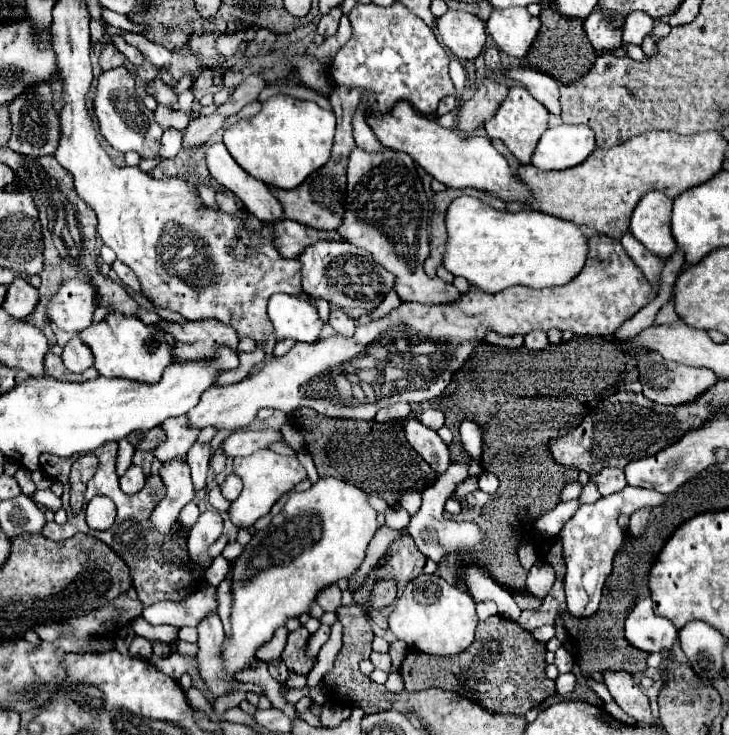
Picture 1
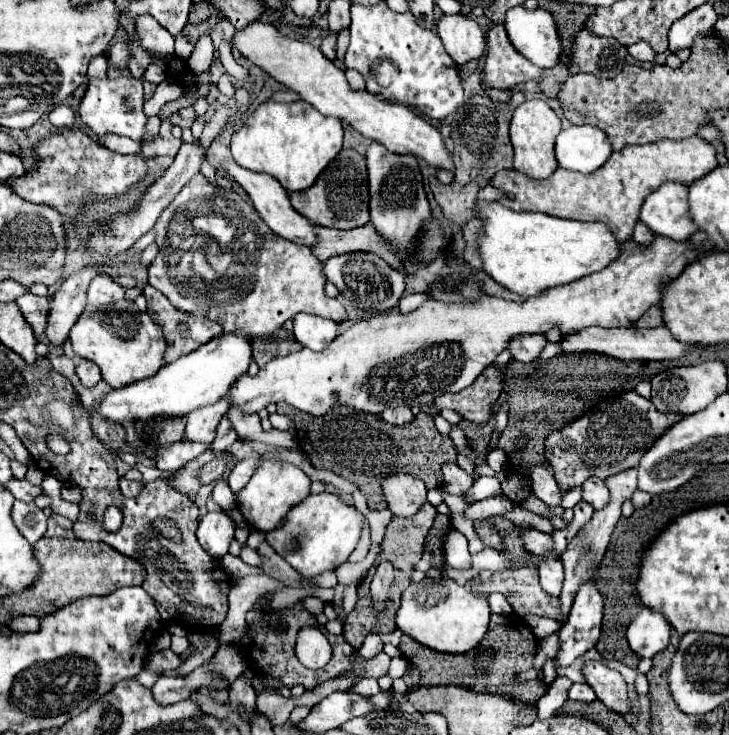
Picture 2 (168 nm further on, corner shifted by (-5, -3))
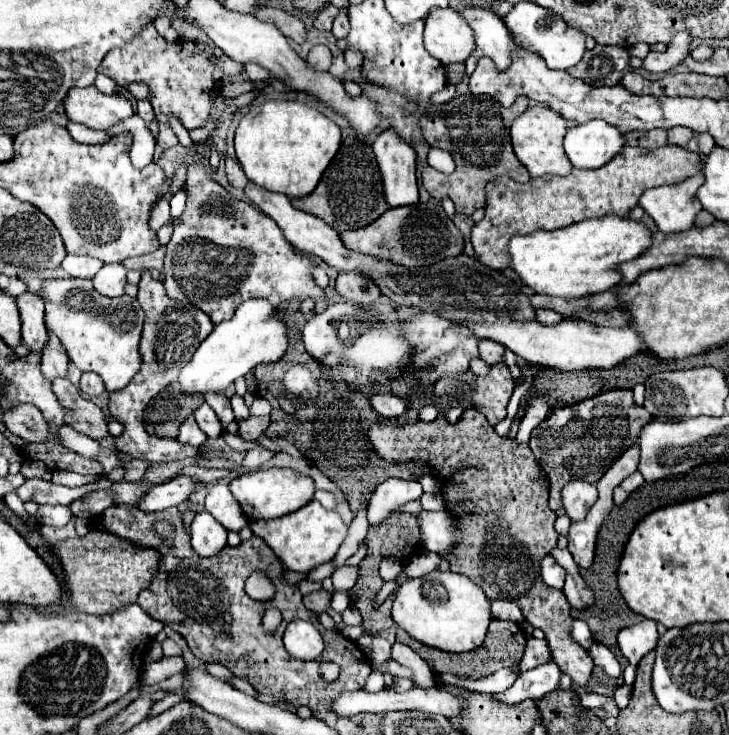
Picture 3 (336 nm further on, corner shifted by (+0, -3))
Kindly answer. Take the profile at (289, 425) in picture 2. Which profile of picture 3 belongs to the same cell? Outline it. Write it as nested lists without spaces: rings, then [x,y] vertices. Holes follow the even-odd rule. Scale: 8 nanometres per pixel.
[[[247,417],[247,419],[239,419],[237,425],[243,441],[255,441],[259,435],[265,433],[269,425],[269,417]]]

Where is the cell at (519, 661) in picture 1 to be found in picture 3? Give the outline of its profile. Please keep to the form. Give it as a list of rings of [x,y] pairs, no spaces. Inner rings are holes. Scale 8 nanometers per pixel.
[[[493,619],[493,621],[491,621],[485,643],[483,643],[479,649],[469,651],[469,653],[447,653],[447,651],[429,647],[429,645],[423,645],[423,643],[415,641],[413,637],[409,637],[409,633],[403,631],[403,629],[397,629],[397,641],[399,641],[399,643],[405,643],[405,645],[409,645],[409,647],[413,647],[413,649],[427,661],[427,665],[431,667],[431,671],[433,671],[435,675],[441,675],[441,673],[455,673],[455,675],[469,677],[469,679],[483,679],[483,677],[493,675],[495,671],[499,671],[499,669],[503,669],[503,667],[517,665],[517,663],[521,661],[521,655],[523,655],[523,651],[525,651],[525,643],[527,643],[525,633],[523,633],[523,629],[521,629],[517,623],[499,621],[499,619]]]

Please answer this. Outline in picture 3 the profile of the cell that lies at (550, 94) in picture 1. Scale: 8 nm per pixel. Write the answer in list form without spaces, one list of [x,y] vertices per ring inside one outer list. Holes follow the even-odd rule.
[[[465,7],[459,11],[475,35],[475,51],[465,61],[465,73],[471,75],[481,57],[491,57],[499,71],[511,65],[511,37],[503,19],[483,7]]]

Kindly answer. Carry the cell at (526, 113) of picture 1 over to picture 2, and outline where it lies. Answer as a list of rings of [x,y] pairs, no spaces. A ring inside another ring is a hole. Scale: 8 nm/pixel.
[[[532,97],[532,99],[526,99],[522,105],[518,105],[510,121],[510,141],[514,147],[514,169],[534,179],[546,179],[546,175],[558,169],[558,163],[554,159],[554,139],[558,133],[560,133],[560,117],[550,109],[550,105],[544,99]]]

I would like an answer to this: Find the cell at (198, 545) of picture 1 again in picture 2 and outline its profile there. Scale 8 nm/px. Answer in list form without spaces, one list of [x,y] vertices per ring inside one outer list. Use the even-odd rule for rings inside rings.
[[[206,513],[198,525],[198,541],[212,559],[222,559],[234,539],[236,525],[226,513]]]

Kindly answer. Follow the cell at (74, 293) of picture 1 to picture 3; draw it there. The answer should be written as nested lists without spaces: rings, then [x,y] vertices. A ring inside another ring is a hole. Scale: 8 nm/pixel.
[[[119,263],[103,265],[99,273],[93,277],[95,289],[105,297],[121,297],[125,283],[127,283],[127,269]]]

